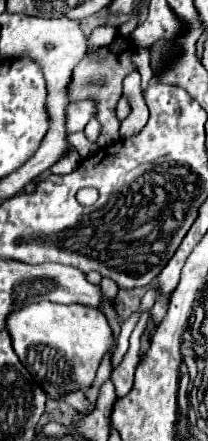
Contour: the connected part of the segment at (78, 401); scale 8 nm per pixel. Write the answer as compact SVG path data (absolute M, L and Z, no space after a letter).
M74 391L74 393L68 393L64 397L60 397L60 401L64 403L70 403L72 407L76 407L78 411L82 411L84 415L90 415L92 409L96 409L96 403L90 403L84 395L84 391Z

